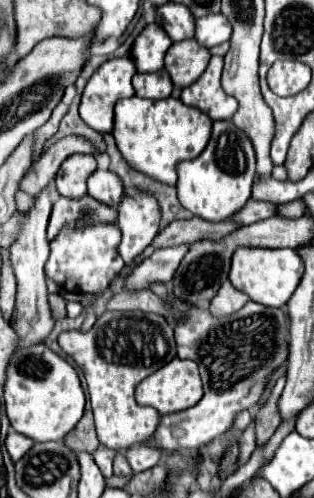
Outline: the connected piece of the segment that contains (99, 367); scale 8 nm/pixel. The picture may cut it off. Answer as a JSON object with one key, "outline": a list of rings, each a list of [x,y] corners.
{"outline":[[[105,312],[85,334],[79,330],[63,332],[59,344],[85,374],[99,442],[107,448],[127,450],[133,444],[149,440],[159,424],[159,412],[149,406],[139,406],[133,392],[143,378],[177,356],[169,322],[153,312]]]}

